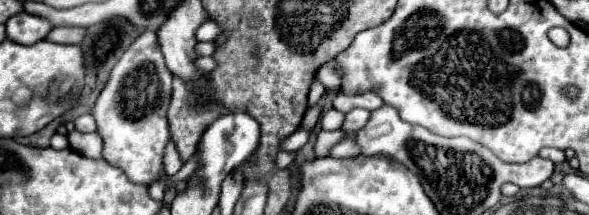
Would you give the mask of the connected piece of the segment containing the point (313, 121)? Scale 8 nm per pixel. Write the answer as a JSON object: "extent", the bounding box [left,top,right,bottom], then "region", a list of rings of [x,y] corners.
{"extent":[302,90,330,131],"region":[[[326,90],[323,93],[323,96],[319,100],[319,102],[315,106],[308,108],[308,110],[306,111],[304,118],[302,120],[302,125],[303,125],[303,127],[308,129],[309,131],[312,131],[312,129],[317,124],[318,119],[321,114],[322,106],[324,105],[325,100],[326,100],[329,93],[330,92],[327,92],[327,90]]]}

